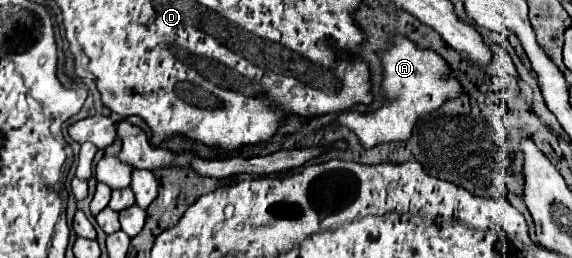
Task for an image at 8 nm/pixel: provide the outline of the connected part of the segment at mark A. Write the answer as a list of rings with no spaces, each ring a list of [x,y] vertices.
[[[394,41],[396,45],[382,53],[384,61],[384,93],[388,103],[378,109],[376,113],[360,115],[358,111],[348,111],[338,117],[340,125],[350,127],[354,133],[358,133],[364,147],[374,147],[388,141],[404,141],[412,133],[412,125],[416,123],[416,117],[424,113],[436,111],[448,97],[456,97],[460,93],[460,85],[456,85],[454,77],[448,75],[448,65],[444,65],[442,57],[428,51],[428,49],[416,49],[410,41]]]

